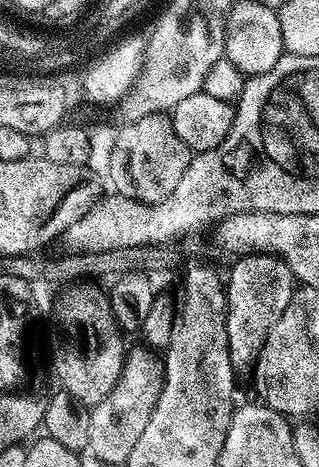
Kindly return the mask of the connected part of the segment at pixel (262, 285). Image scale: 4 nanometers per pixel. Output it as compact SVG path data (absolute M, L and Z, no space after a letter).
M246 254L235 259L236 262L226 274L226 340L228 341L231 369L246 371L252 368L259 350L266 342L270 328L274 327L286 309L286 304L294 291L294 279L290 268L273 254Z

